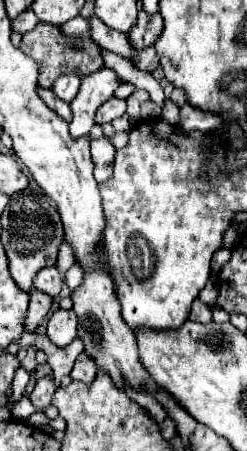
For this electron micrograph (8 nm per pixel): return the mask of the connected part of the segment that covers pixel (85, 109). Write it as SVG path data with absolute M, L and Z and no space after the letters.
M102 68L82 80L78 96L72 100L72 122L70 122L70 134L74 138L82 138L90 132L90 128L96 124L94 114L100 108L102 102L106 102L112 92L116 90L116 72L110 68Z

